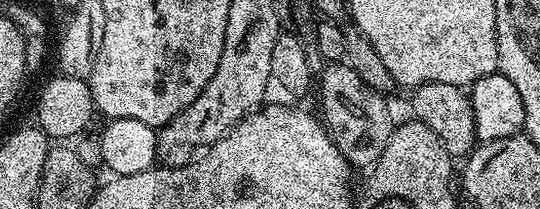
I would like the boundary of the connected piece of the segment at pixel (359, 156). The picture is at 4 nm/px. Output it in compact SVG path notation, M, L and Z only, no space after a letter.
M328 63L323 66L324 75L319 76L320 107L322 120L329 133L332 134L332 142L338 147L338 151L348 160L353 167L365 165L371 167L386 151L386 143L390 143L390 135L394 128L392 113L388 110L385 94L374 91L374 87L368 86L347 63Z

